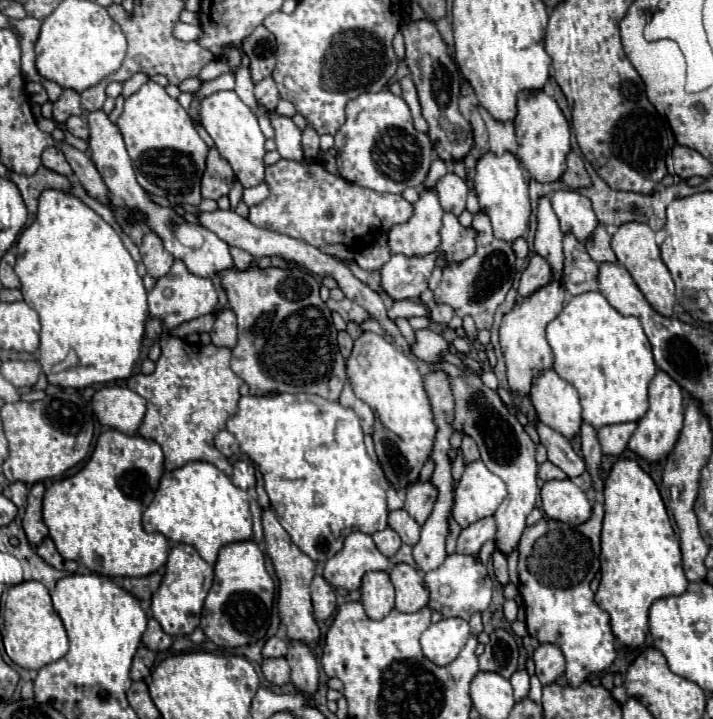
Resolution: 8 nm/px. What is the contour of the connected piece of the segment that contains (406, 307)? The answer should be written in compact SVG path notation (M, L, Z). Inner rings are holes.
M398 301L392 305L392 309L388 311L388 319L396 321L398 317L412 317L412 315L428 315L428 307L424 307L422 303L414 303L414 301Z

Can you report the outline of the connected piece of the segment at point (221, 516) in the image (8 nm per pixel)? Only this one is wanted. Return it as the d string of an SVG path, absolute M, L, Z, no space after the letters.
M192 461L162 475L154 501L142 515L142 525L148 533L160 531L168 541L196 547L200 557L214 565L220 547L236 541L248 541L252 537L248 493L234 487L232 481L214 465Z

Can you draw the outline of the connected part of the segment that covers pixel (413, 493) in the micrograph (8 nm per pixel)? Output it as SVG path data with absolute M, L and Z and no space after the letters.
M432 481L416 483L408 489L404 509L422 525L428 519L428 515L432 513L432 507L436 503L436 495L438 495L438 491L432 485Z

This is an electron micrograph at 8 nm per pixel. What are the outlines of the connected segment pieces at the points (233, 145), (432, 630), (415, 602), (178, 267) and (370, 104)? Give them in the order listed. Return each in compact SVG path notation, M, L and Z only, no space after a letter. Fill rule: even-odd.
M216 91L200 103L200 121L208 135L214 139L218 153L230 163L236 179L244 187L254 187L264 181L264 143L266 137L258 127L258 119L234 91Z
M458 617L442 619L430 625L422 633L420 645L424 655L432 663L436 663L438 667L444 667L456 659L456 655L466 645L468 635L470 635L470 627L464 619L458 619Z
M398 563L390 571L390 579L392 579L392 585L396 587L396 609L398 611L416 613L428 605L428 587L424 587L424 577L418 573L418 569L414 569L406 563Z
M174 261L168 275L160 277L156 281L154 289L148 293L148 305L150 305L150 319L160 319L162 327L166 331L172 331L186 321L212 313L214 307L218 305L218 295L216 295L216 289L210 279L198 277L198 275L190 273L182 261Z
M388 89L362 93L350 101L346 105L346 123L334 139L340 175L354 185L380 193L402 193L406 187L420 189L432 163L432 143L428 135L414 129L408 105Z

